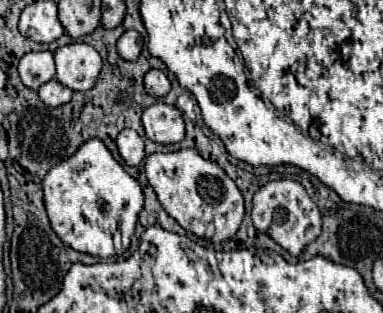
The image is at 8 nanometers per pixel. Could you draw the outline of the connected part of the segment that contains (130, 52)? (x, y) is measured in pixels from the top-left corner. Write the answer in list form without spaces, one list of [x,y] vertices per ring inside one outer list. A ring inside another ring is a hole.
[[[127,30],[117,42],[117,52],[125,60],[135,60],[139,56],[139,52],[141,52],[141,36],[139,36],[139,32],[137,30]]]

